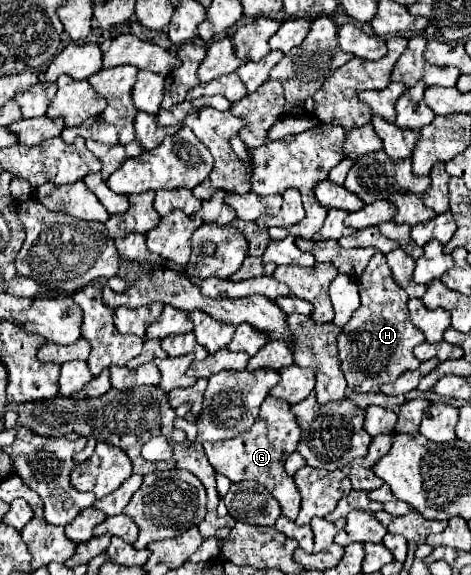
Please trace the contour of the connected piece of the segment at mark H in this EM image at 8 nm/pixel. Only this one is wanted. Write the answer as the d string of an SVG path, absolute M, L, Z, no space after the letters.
M383 253L373 255L357 285L361 307L353 313L351 321L337 337L337 349L347 385L357 393L371 393L377 391L383 383L393 383L393 379L397 379L405 371L419 367L421 361L413 357L413 347L425 343L425 335L411 323L407 311L409 297L393 281Z

